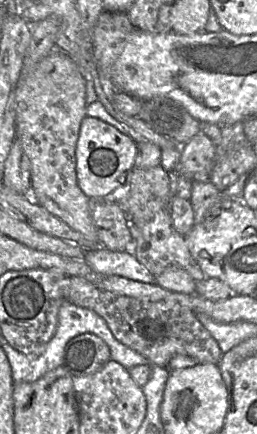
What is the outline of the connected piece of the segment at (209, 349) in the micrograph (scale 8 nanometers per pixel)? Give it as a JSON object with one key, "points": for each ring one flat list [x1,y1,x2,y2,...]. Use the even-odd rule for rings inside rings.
{"points":[[80,276,63,280,63,296,71,303,91,309,107,323,113,336,137,351,152,364,168,367,175,355,188,355,200,363,218,364,222,351,211,333,204,327,193,310,169,301,149,301,102,290]]}

